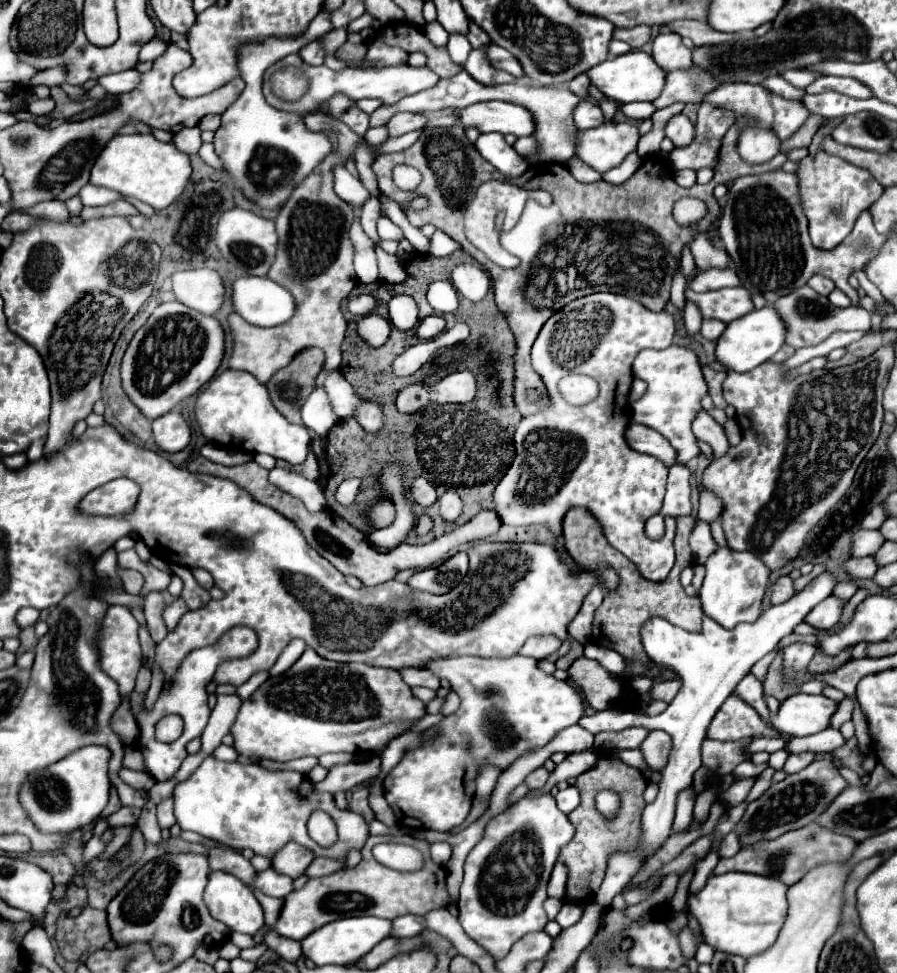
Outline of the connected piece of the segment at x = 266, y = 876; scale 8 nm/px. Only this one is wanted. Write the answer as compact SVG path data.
M266 868L262 872L256 872L252 888L274 898L286 898L292 892L292 878L278 874L274 868Z

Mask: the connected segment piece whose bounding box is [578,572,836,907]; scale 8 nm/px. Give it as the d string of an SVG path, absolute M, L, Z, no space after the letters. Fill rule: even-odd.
M830 572L820 574L814 578L802 592L798 592L792 600L772 606L770 610L762 612L758 622L754 624L738 624L732 630L720 628L718 622L708 618L706 614L702 616L702 632L692 634L686 630L680 630L678 626L672 626L670 622L664 622L662 618L650 618L644 628L642 628L642 642L644 648L650 656L652 662L660 666L668 666L676 670L676 674L682 678L682 688L678 696L670 702L670 706L660 714L660 716L646 716L640 712L614 712L614 710L604 710L590 714L582 718L578 724L586 728L592 734L598 732L614 732L630 726L644 726L644 728L660 728L670 734L672 738L672 752L668 756L668 766L660 772L660 792L652 804L646 806L642 814L642 842L640 850L636 854L614 854L608 860L608 874L605 874L604 880L595 896L595 902L608 907L613 898L620 893L623 888L634 878L634 874L642 868L642 862L646 862L646 856L652 856L672 834L672 822L674 822L674 808L676 808L676 796L680 790L688 788L692 784L694 772L702 766L700 760L700 746L704 742L704 732L708 724L712 722L714 714L722 706L722 702L734 692L738 682L750 672L754 662L764 658L768 652L776 648L776 644L798 626L806 614L824 598L832 594L836 586L836 578Z

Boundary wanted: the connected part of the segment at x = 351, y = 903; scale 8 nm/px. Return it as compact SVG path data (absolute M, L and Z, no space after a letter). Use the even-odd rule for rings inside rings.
M370 836L362 850L362 860L356 868L338 870L330 876L308 880L302 890L296 890L286 898L282 914L276 922L276 932L292 940L304 940L320 926L348 916L378 916L378 918L394 920L406 914L428 914L430 910L448 908L450 904L452 898L446 888L446 870L432 862L428 842L418 840L414 836ZM392 840L418 848L426 858L426 866L418 872L396 872L376 862L372 856L372 848L380 842L392 842Z

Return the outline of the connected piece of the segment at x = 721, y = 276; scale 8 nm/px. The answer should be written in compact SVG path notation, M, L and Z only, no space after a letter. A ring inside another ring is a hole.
M734 266L726 268L708 268L696 274L696 278L690 282L690 288L694 292L710 292L710 290L720 290L726 286L738 286L740 280L736 278Z

